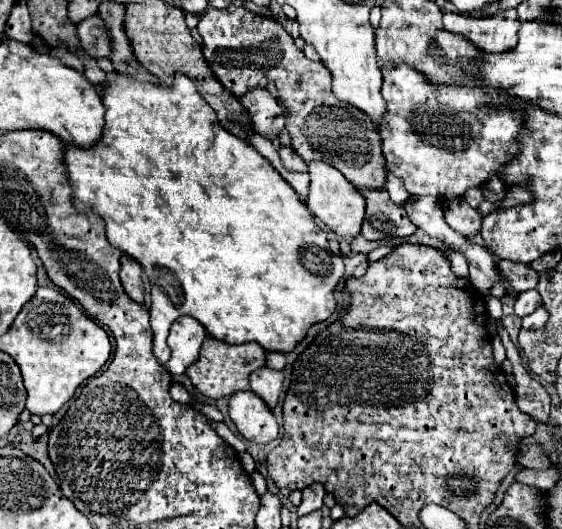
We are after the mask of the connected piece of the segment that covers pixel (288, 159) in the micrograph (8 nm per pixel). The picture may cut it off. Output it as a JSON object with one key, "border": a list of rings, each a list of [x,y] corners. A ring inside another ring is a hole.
{"border":[[[279,146],[279,156],[281,156],[281,160],[283,160],[283,164],[285,164],[287,170],[307,172],[307,164],[305,164],[305,160],[299,158],[299,154],[293,152],[291,148],[287,148],[287,146]]]}

